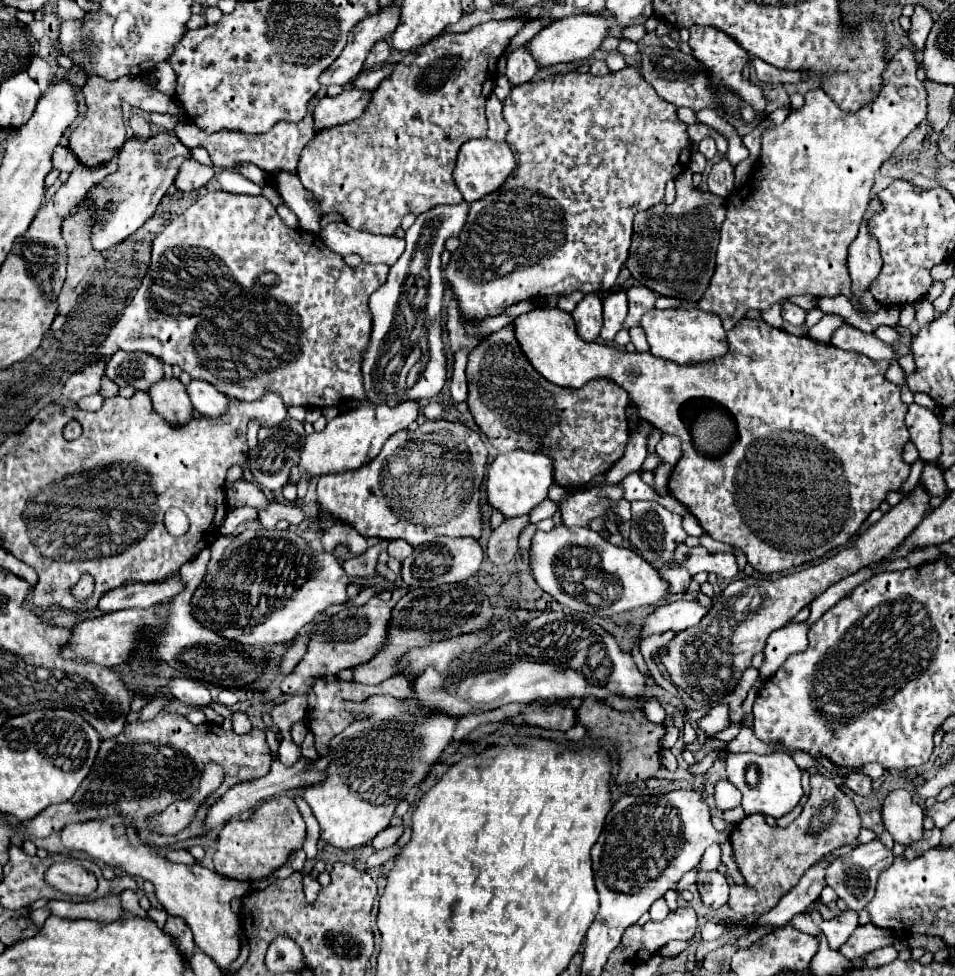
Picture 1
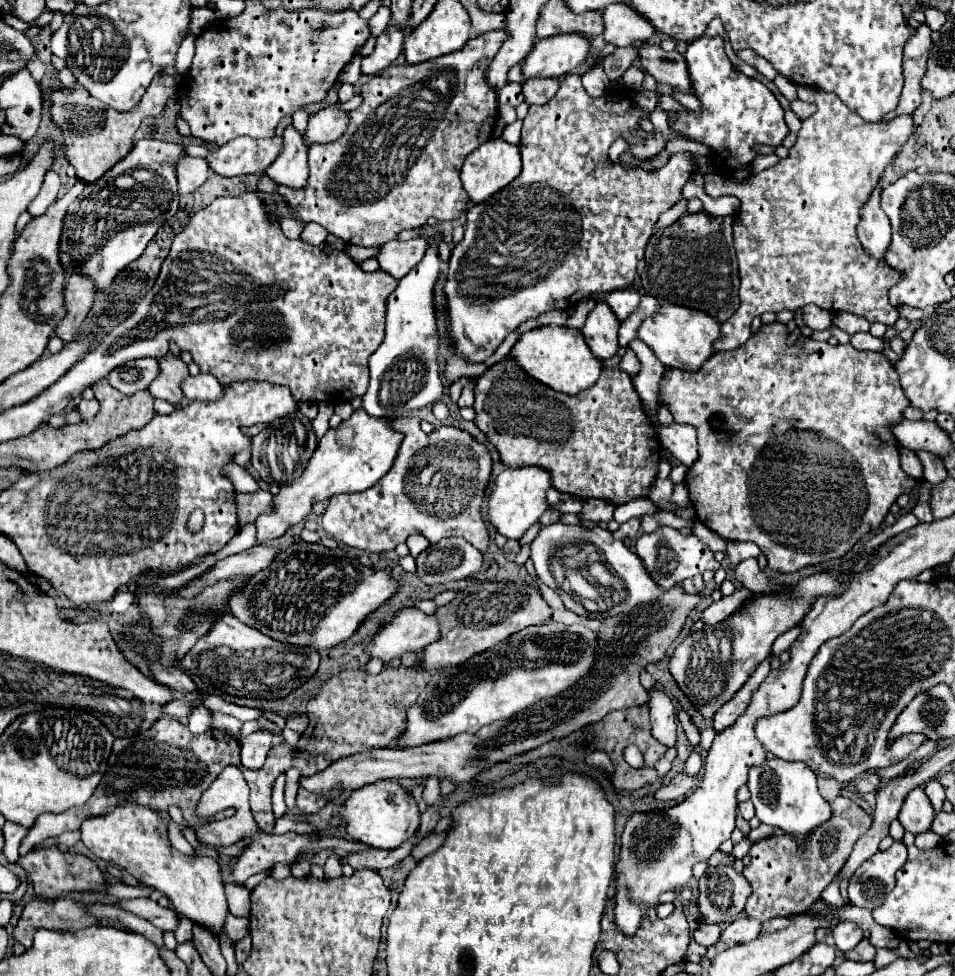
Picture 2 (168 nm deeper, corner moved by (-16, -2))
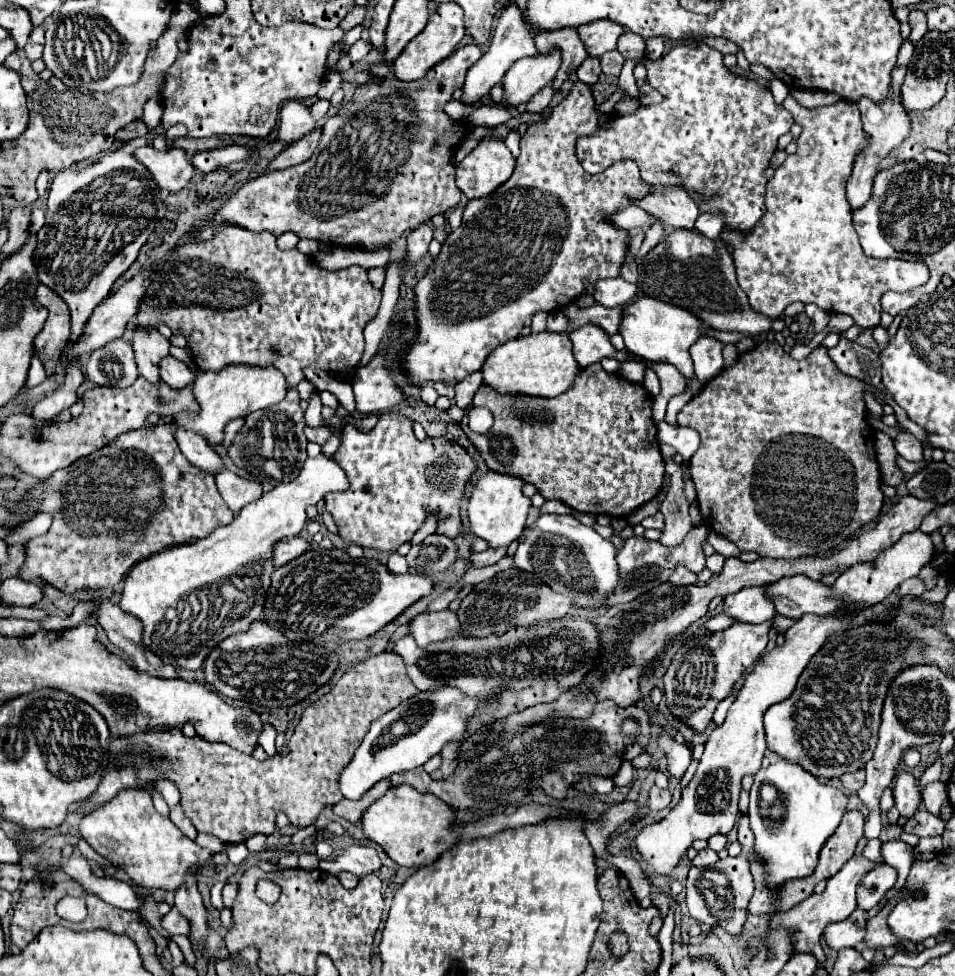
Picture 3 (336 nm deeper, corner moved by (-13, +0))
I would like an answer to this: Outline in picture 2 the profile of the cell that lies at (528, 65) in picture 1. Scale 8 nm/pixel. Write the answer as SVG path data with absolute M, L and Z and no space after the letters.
M532 78L522 82L522 94L526 104L546 104L558 90L556 78Z

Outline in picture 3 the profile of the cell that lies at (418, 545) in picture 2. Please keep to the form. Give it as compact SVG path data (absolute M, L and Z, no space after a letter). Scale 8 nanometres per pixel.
M427 516L427 518L425 518L425 522L423 522L423 526L415 532L415 536L413 536L411 544L423 542L423 540L425 540L425 536L435 534L435 532L437 532L437 518L435 518L435 516Z

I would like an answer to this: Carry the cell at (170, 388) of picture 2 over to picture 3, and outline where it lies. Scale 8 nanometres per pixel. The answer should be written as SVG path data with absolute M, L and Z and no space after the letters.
M157 328L137 330L131 340L139 374L149 382L161 382L159 360L169 354L169 340L159 334Z

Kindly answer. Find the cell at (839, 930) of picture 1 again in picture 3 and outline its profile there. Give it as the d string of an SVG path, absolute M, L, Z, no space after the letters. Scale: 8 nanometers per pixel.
M857 908L847 920L827 926L823 938L825 938L827 946L833 950L851 948L865 938L865 924L867 924L867 912Z

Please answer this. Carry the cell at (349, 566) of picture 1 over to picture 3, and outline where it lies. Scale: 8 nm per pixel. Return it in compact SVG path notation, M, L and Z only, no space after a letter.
M443 610L443 612L423 612L415 616L411 626L411 636L417 640L421 648L425 648L431 642L447 640L457 634L461 634L461 622L455 612Z

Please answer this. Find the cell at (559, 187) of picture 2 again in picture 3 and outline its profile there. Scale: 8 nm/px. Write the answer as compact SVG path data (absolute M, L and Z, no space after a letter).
M575 82L571 94L553 110L551 118L545 120L545 122L541 122L541 124L529 126L527 132L521 136L521 156L517 158L517 166L515 166L513 176L505 184L501 184L491 196L485 196L481 200L469 200L467 202L465 212L463 212L461 226L447 236L447 240L443 242L443 248L441 248L437 260L429 266L429 270L425 272L425 276L415 286L415 324L417 324L417 336L415 336L413 344L407 346L405 350L401 350L401 354L399 354L401 370L405 370L405 374L409 376L409 380L411 380L413 386L423 386L427 382L445 382L445 384L455 386L457 382L461 382L469 374L477 372L483 366L483 362L485 362L485 358L487 358L487 354L491 350L495 350L497 346L501 346L507 340L517 338L521 334L521 330L531 324L531 316L535 312L539 312L539 310L543 310L543 312L561 310L567 304L571 304L585 290L583 278L587 278L591 284L595 284L597 280L619 276L619 268L621 268L621 264L625 260L625 252L627 252L627 246L625 246L627 232L615 228L605 218L609 214L613 214L615 210L619 210L619 208L631 206L631 200L647 196L649 194L649 186L645 186L641 182L639 168L635 162L615 162L611 168L607 168L605 172L595 174L595 176L593 174L587 174L583 170L583 166L577 162L577 156L575 156L575 142L577 142L577 138L581 134L593 134L595 130L597 130L597 112L595 112L595 100L591 96L591 90L583 82Z

